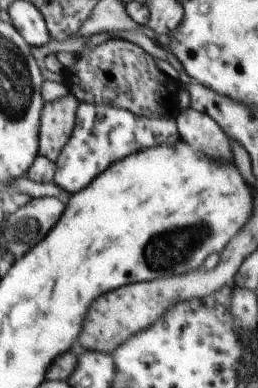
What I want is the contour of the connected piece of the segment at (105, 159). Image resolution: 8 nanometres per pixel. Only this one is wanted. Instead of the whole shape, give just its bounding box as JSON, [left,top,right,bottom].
[54,101,180,195]

